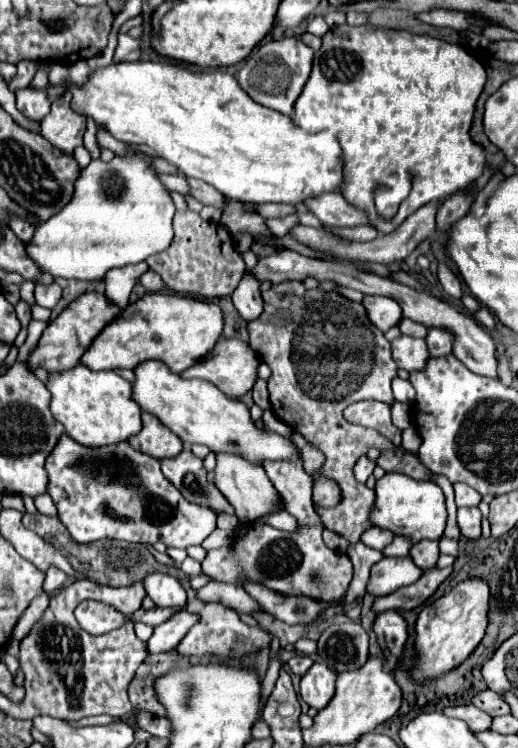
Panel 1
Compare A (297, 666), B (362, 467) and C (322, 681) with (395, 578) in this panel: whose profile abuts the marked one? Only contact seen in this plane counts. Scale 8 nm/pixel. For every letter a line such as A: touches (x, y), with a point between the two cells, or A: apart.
A: apart
B: apart
C: apart

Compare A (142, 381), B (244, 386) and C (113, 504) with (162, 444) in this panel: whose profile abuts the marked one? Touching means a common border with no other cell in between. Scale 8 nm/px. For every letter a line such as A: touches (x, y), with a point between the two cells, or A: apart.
A: touches (166, 426)
B: apart
C: touches (141, 451)

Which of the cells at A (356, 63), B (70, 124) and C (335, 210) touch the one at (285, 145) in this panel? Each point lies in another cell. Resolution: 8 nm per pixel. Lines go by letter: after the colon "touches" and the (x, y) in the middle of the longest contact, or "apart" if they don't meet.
A: touches (337, 141)
B: touches (70, 106)
C: touches (319, 194)

